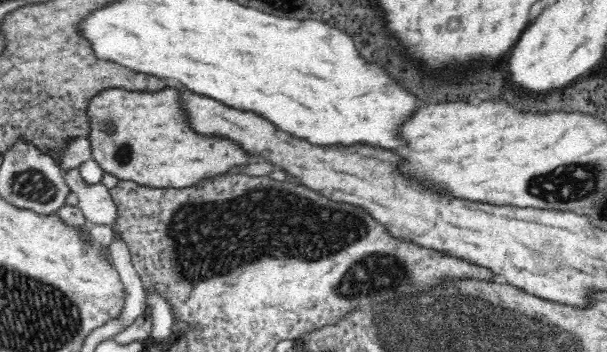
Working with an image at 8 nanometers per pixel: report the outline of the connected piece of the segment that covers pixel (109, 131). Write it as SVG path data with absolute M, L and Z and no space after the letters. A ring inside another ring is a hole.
M176 83L170 88L156 92L116 88L102 91L93 99L89 105L92 159L100 164L105 173L110 173L119 180L132 180L148 187L182 189L209 182L210 179L222 175L238 173L240 167L246 167L256 159L256 155L244 151L232 139L224 139L220 135L198 135L192 129L190 117L182 105L182 88L185 87Z

